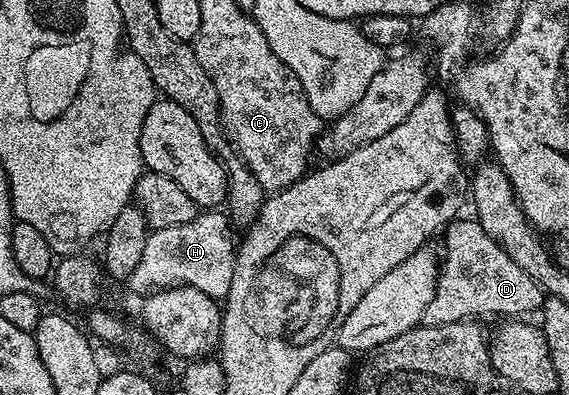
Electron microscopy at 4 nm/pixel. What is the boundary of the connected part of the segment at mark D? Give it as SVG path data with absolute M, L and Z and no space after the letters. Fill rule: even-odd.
M456 218L446 225L439 277L433 302L425 306L422 323L426 327L452 324L458 320L483 318L492 312L499 318L523 318L526 312L538 313L545 299L543 289L501 250L501 246L480 226L478 219Z

